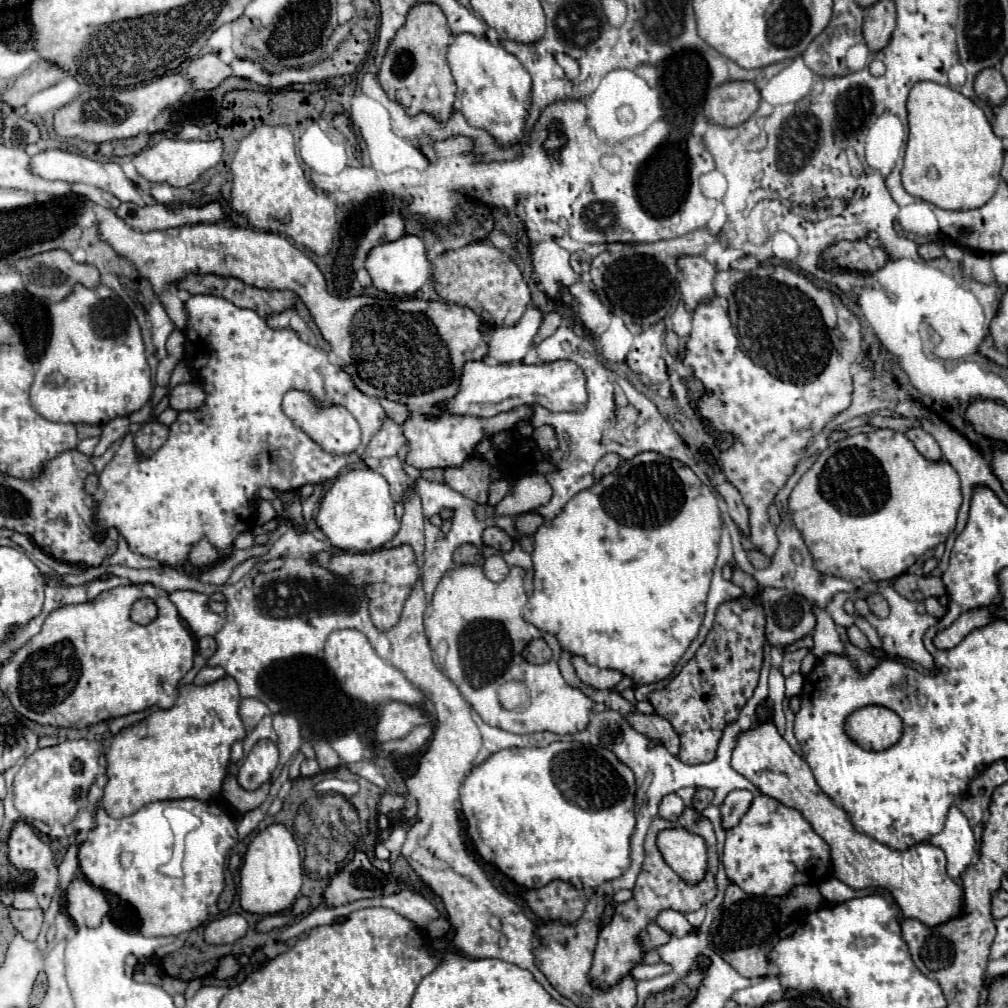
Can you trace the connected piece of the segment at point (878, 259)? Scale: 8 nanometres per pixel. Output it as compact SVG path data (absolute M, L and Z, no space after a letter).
M864 239L840 241L824 251L826 265L842 265L860 273L872 273L888 263L888 253L882 247L870 247Z

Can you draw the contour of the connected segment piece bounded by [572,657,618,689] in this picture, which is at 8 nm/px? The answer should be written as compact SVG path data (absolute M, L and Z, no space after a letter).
M572 657L572 665L578 673L578 677L590 685L590 687L598 687L602 689L602 683L608 683L610 687L618 681L618 673L614 669L600 669L600 667L594 667L590 665L584 657Z

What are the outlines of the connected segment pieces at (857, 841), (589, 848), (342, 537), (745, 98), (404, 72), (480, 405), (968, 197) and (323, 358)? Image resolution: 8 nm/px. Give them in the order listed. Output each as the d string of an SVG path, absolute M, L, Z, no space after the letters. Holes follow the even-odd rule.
M772 721L738 733L736 747L732 751L732 767L764 795L798 809L810 821L814 831L830 845L834 875L848 887L856 891L866 887L886 889L896 899L904 917L918 919L930 927L946 923L950 917L960 913L962 887L948 877L944 851L930 843L916 843L904 851L898 851L856 831L848 813L828 795L824 795L806 759L792 751Z
M560 741L560 743L546 745L546 747L530 747L530 749L518 749L518 747L502 749L494 755L490 755L482 765L474 767L472 773L464 779L462 789L460 789L462 813L468 821L468 835L474 841L478 853L484 857L484 861L494 863L504 875L508 875L510 879L514 879L518 885L522 885L526 889L542 887L556 879L572 881L572 885L576 885L576 889L600 889L608 881L614 881L616 877L620 877L630 865L630 839L632 839L632 833L636 827L634 797L636 797L636 779L634 779L632 769L628 769L628 765L624 765L610 749L594 747L588 743L576 743L576 741L570 741L570 743Z
M368 467L352 469L336 477L320 503L316 523L330 539L332 547L342 551L376 551L386 545L400 529L386 479Z
M726 81L708 93L704 115L716 125L744 123L760 103L760 91L752 81Z
M420 3L408 11L406 23L400 27L400 33L388 45L388 53L382 59L378 79L390 99L404 105L410 115L418 111L428 111L438 115L442 121L448 119L454 107L456 85L446 61L450 45L450 29L446 17L438 5Z
M560 359L538 365L488 365L486 361L472 361L464 367L458 395L446 401L444 409L458 415L492 417L520 405L542 405L550 411L576 411L586 403L586 399L586 377L574 361Z
M932 81L916 83L908 97L908 125L910 133L904 155L902 183L910 195L950 211L966 211L982 207L994 195L1000 181L1004 141L998 135L994 135L984 111L974 101L970 101L962 93L946 85L938 85Z
M192 295L186 311L190 315L184 333L186 359L204 383L206 403L202 411L180 413L170 427L168 441L150 457L140 457L134 445L134 435L126 433L122 445L114 453L114 459L100 473L100 485L104 487L108 499L98 505L96 519L98 529L116 527L134 553L152 557L162 565L184 565L186 569L192 569L188 565L188 549L192 543L206 537L214 547L230 555L234 537L248 531L250 525L256 525L258 487L266 485L272 489L290 491L306 483L316 485L334 479L348 465L360 461L362 451L366 449L370 437L380 429L380 421L386 415L376 397L360 393L348 373L344 373L338 365L328 363L328 355L322 349L300 341L292 329L272 331L256 311L240 309L224 297ZM292 387L306 389L320 403L344 405L360 425L360 449L344 457L336 457L334 453L324 453L316 441L312 441L306 433L300 433L300 429L292 425L292 419L282 411L282 395Z

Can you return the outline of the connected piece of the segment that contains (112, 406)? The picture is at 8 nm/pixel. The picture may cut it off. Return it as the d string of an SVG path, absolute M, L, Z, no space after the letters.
M76 285L64 301L50 305L50 317L50 345L40 361L40 369L36 371L34 383L30 387L30 403L42 417L60 423L104 425L114 417L128 417L130 413L144 407L144 403L152 395L152 381L150 367L144 355L140 327L128 305L114 291L110 291L106 285L98 285L94 289Z

